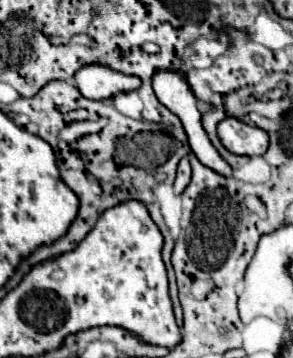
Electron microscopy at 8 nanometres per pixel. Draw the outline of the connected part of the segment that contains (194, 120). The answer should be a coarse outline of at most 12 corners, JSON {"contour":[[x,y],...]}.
{"contour":[[182,71],[154,73],[158,101],[180,117],[202,165],[230,177]]}

